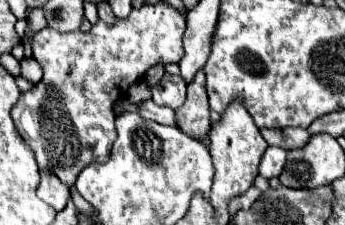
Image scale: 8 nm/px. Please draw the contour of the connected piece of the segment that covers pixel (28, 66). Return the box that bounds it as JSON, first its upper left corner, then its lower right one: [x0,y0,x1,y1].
[20,59,42,83]

